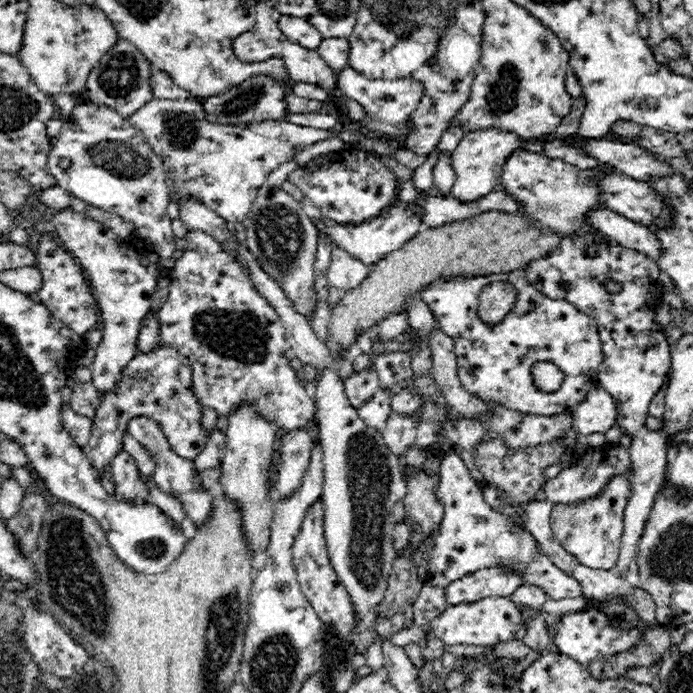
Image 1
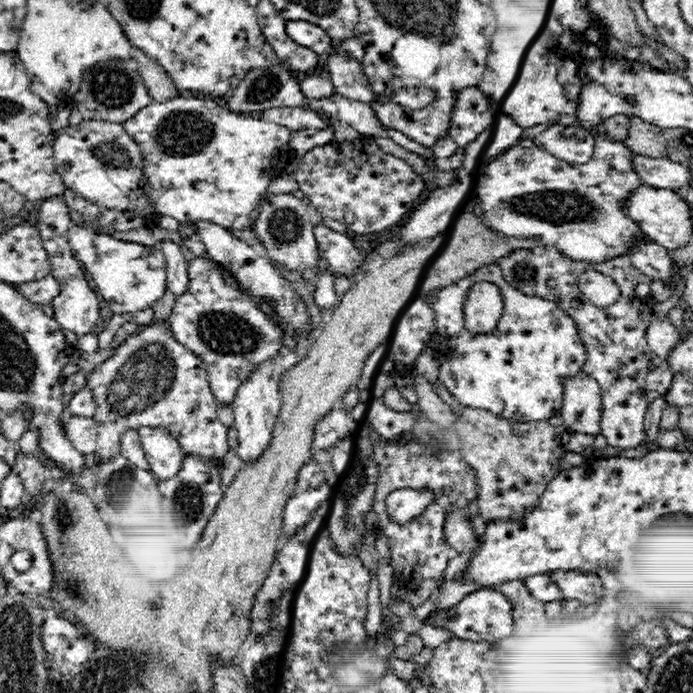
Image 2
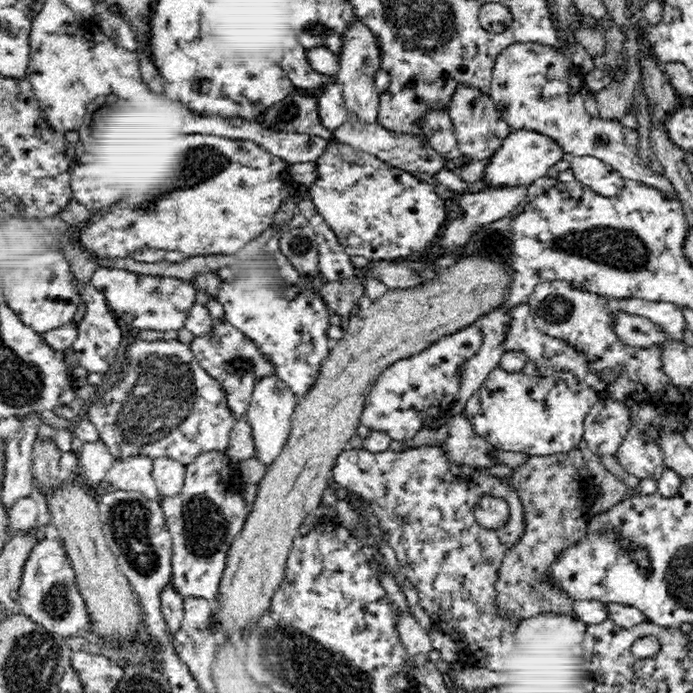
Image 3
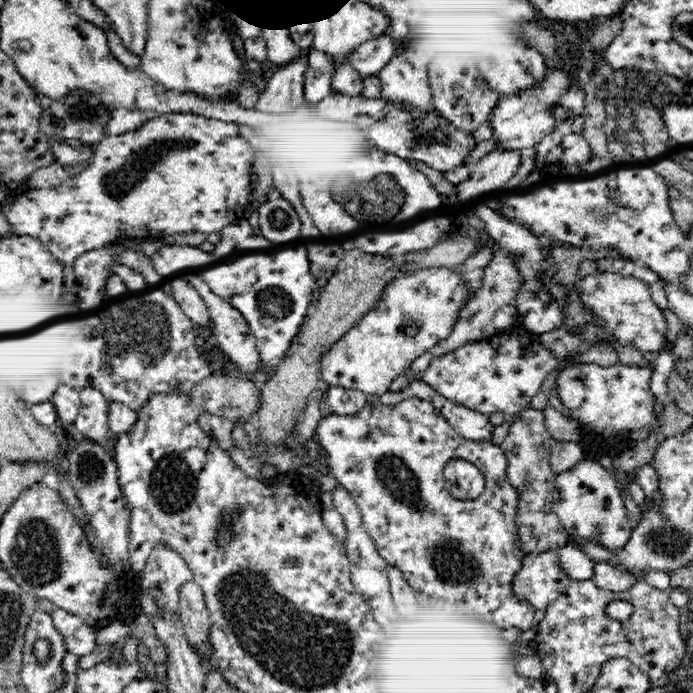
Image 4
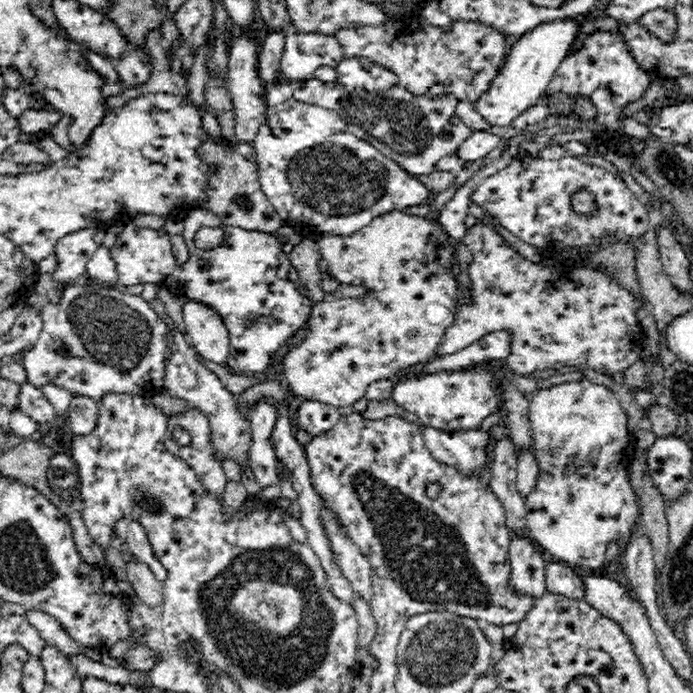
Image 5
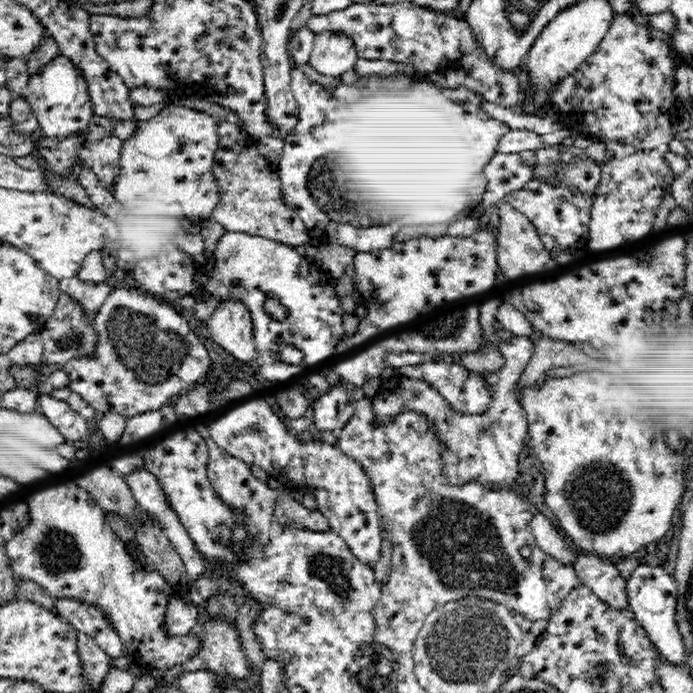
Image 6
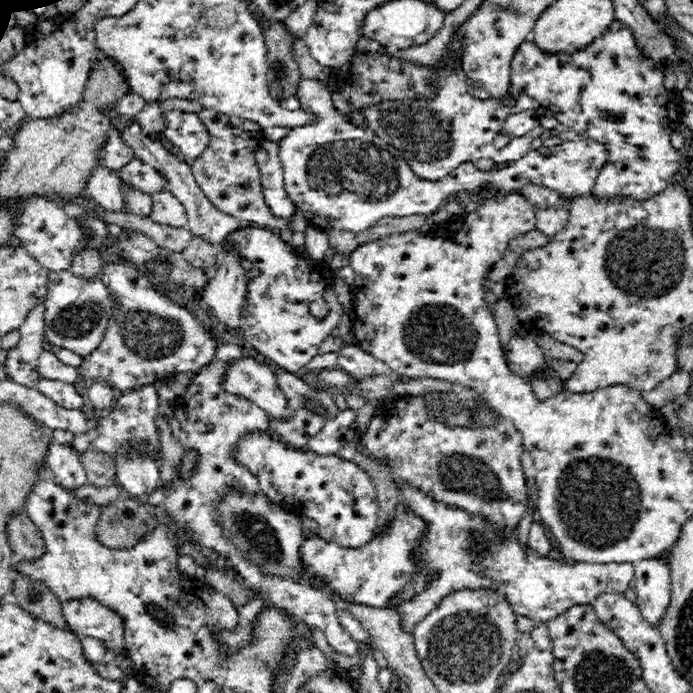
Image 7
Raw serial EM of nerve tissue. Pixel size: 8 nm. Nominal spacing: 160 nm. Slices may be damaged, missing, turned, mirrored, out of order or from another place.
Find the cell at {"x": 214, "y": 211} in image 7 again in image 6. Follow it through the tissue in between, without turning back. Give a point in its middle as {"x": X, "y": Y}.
{"x": 65, "y": 21}

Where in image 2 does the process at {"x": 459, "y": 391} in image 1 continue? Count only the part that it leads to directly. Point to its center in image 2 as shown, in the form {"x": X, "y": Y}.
{"x": 515, "y": 462}

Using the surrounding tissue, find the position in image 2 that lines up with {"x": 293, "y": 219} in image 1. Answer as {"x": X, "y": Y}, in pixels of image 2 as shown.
{"x": 301, "y": 222}

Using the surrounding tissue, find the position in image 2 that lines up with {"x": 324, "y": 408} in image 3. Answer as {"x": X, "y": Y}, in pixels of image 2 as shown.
{"x": 311, "y": 380}

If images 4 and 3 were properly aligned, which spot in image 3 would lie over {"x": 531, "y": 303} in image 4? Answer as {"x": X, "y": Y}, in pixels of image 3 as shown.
{"x": 558, "y": 345}

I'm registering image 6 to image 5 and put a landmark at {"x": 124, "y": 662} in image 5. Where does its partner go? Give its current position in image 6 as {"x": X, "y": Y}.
{"x": 151, "y": 654}

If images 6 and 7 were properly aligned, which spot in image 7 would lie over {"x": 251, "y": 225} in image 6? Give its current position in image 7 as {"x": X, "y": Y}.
{"x": 247, "y": 213}

